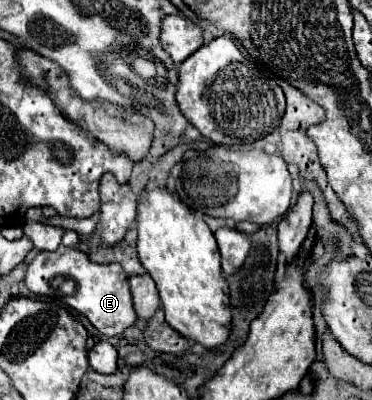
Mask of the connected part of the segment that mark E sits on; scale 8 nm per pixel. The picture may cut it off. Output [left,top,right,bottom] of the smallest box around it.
[25,244,137,336]

